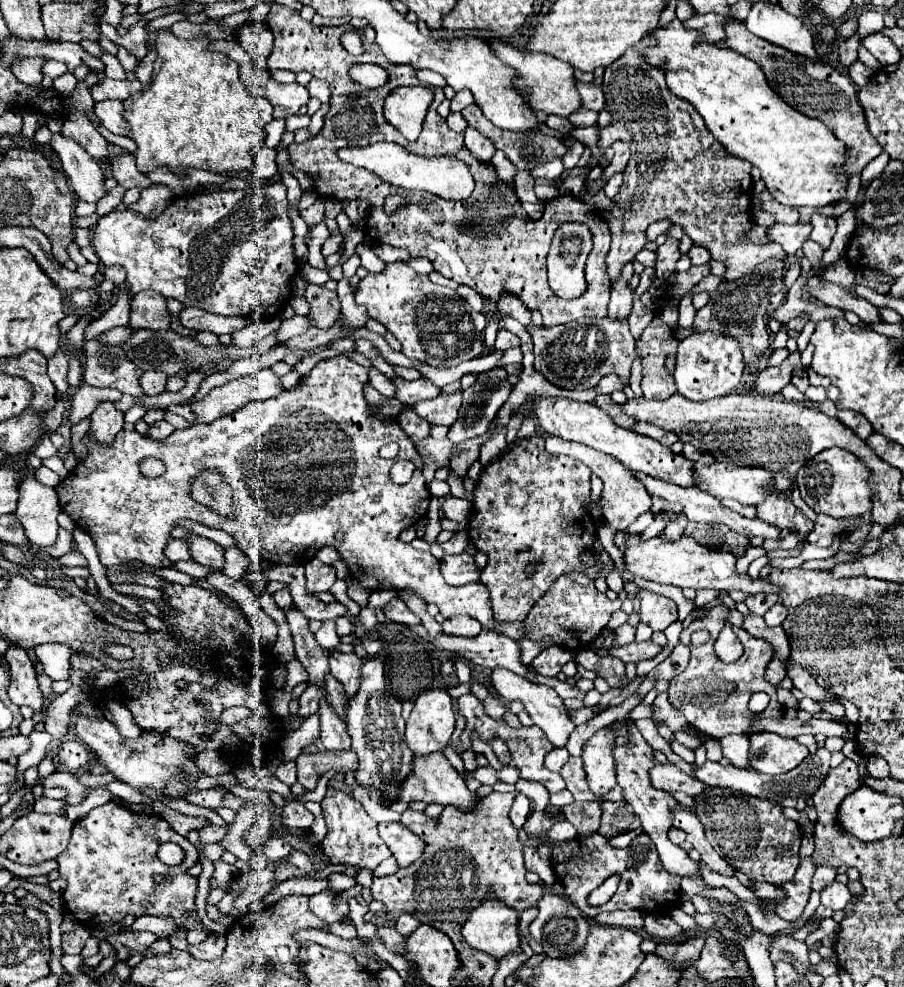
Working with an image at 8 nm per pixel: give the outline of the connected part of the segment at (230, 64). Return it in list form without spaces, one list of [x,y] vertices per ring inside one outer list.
[[[161,31],[157,37],[157,61],[153,81],[137,91],[123,105],[123,119],[131,129],[131,139],[137,143],[135,161],[139,173],[147,175],[157,167],[169,167],[175,175],[185,177],[187,169],[207,169],[213,173],[241,173],[253,167],[253,157],[265,145],[265,125],[273,121],[273,107],[265,99],[249,97],[239,81],[237,63],[221,53],[209,53],[209,39],[177,39],[171,31]]]

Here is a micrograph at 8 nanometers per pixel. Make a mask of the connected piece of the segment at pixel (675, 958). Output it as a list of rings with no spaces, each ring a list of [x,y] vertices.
[[[699,933],[695,939],[689,939],[685,943],[665,943],[665,941],[661,941],[657,945],[655,955],[667,959],[673,969],[683,971],[683,969],[687,969],[687,967],[691,967],[699,961],[703,945],[705,945],[705,939],[703,939],[703,933]]]

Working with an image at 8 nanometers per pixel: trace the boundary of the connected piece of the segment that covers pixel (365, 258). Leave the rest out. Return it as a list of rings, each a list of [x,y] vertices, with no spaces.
[[[357,245],[357,255],[361,257],[361,265],[363,265],[367,271],[371,271],[371,273],[381,273],[381,271],[385,269],[383,261],[373,253],[371,247],[367,247],[367,245]]]

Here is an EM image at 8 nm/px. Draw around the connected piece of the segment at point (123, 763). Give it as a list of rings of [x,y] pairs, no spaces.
[[[83,717],[75,719],[75,731],[77,731],[77,737],[93,749],[97,761],[105,765],[109,773],[113,773],[119,781],[125,781],[135,789],[141,785],[147,785],[163,791],[171,799],[179,799],[183,791],[187,791],[189,787],[183,781],[175,779],[177,769],[185,767],[189,775],[203,775],[193,761],[193,755],[197,753],[197,749],[193,745],[183,745],[181,741],[173,741],[173,737],[161,737],[161,733],[143,731],[137,741],[131,741],[121,737],[115,725],[109,723],[107,719],[97,721],[97,719],[83,719]]]

